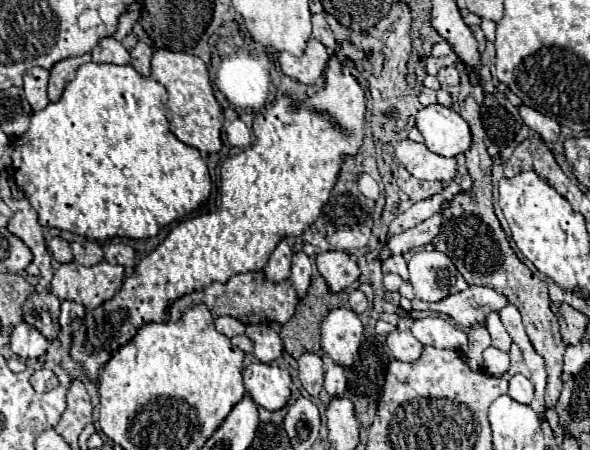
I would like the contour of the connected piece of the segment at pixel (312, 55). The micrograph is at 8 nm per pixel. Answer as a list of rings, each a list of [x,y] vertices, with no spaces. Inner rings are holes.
[[[311,38],[307,42],[307,50],[299,58],[295,58],[293,54],[287,54],[287,52],[279,54],[279,64],[281,64],[283,74],[287,74],[289,78],[295,78],[303,84],[315,84],[317,78],[325,74],[327,62],[329,62],[329,54],[327,54],[325,46],[315,38]]]

